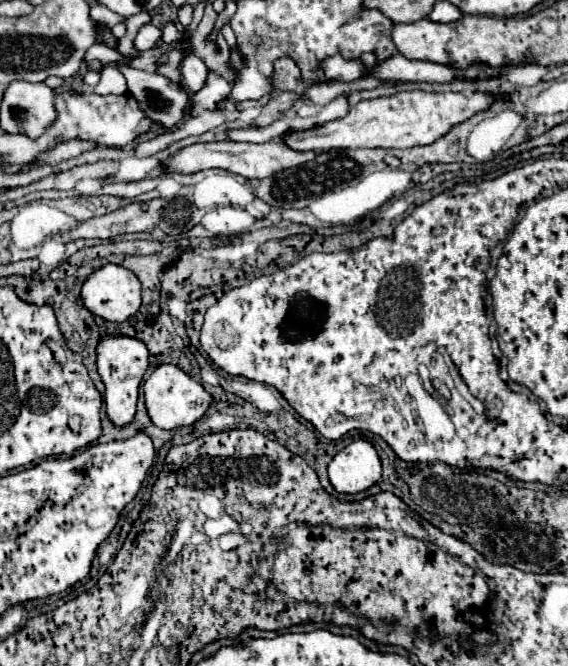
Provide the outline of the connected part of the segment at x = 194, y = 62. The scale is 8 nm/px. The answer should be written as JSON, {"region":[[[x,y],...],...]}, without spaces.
{"region":[[[187,55],[183,59],[183,65],[181,65],[181,73],[183,73],[183,85],[195,93],[199,91],[203,85],[205,85],[205,79],[207,79],[207,65],[195,57],[195,55]]]}

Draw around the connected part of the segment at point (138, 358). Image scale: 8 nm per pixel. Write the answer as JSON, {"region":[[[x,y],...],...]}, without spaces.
{"region":[[[103,335],[97,343],[97,371],[105,383],[105,409],[115,425],[133,421],[139,385],[149,367],[149,351],[141,339],[127,335]]]}

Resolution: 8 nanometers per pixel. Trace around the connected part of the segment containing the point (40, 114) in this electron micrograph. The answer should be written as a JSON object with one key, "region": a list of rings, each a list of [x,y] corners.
{"region":[[[13,81],[1,101],[1,129],[7,133],[23,131],[31,139],[39,137],[55,119],[53,97],[45,83]]]}

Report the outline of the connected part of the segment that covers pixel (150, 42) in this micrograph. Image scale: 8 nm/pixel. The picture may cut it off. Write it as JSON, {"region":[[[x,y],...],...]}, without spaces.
{"region":[[[147,23],[147,25],[143,25],[143,27],[139,29],[133,45],[135,45],[137,49],[145,51],[145,49],[151,49],[159,39],[161,39],[161,29],[155,27],[153,23]]]}

